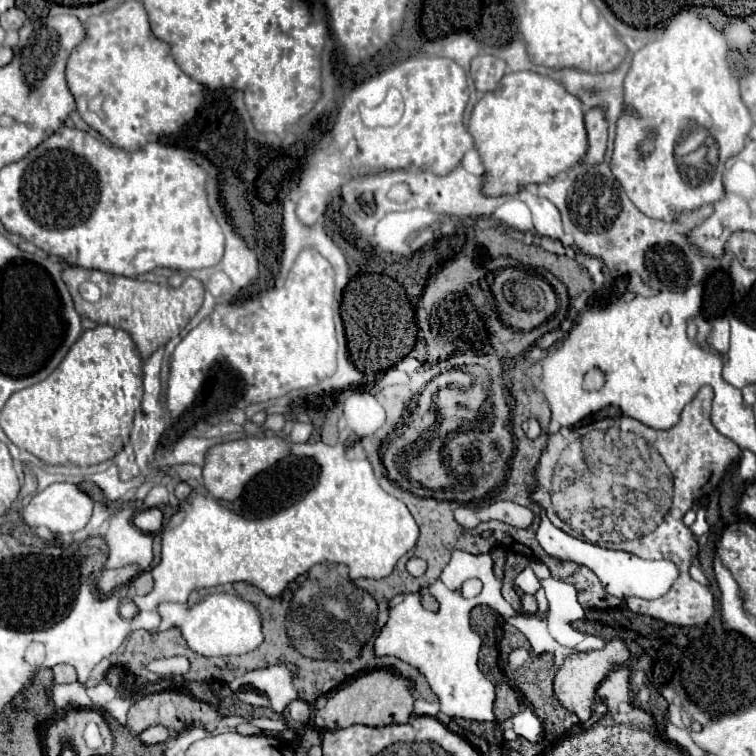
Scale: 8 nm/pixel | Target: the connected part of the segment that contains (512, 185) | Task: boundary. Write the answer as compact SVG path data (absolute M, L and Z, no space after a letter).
M537 72L505 74L499 88L495 92L483 94L483 98L475 104L469 120L469 132L475 140L475 146L487 170L485 184L483 184L483 192L487 196L515 194L523 184L541 184L547 180L547 176L553 178L573 168L589 148L585 138L583 102L575 94L567 92L561 82Z

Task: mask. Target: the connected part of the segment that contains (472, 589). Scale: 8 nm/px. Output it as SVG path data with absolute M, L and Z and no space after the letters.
M467 580L463 586L461 586L461 596L463 598L473 598L481 592L481 582L479 580Z

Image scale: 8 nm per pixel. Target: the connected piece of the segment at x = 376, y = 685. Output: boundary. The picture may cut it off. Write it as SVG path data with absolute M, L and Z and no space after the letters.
M373 670L341 688L333 690L327 704L315 714L319 730L339 730L355 724L363 726L391 726L405 724L413 712L413 696L409 694L409 680L391 674L389 670Z

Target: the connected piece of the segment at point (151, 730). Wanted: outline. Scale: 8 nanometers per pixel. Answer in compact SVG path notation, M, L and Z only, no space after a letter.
M149 726L147 730L143 730L139 734L139 738L141 738L143 744L157 744L157 742L163 742L163 740L169 738L169 728L165 728L165 726Z

